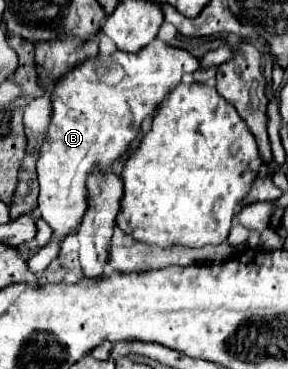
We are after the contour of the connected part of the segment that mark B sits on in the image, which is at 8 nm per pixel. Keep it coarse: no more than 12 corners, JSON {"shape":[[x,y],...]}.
{"shape":[[154,38],[88,58],[56,82],[36,164],[58,258],[110,170],[198,66]]}

